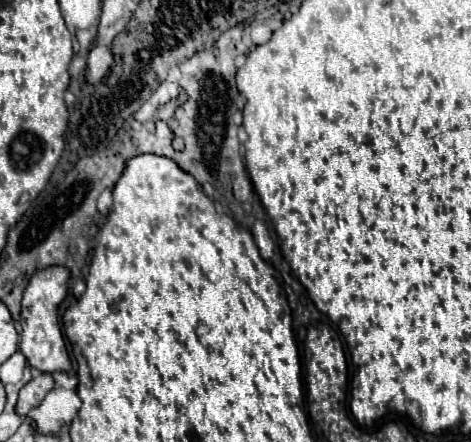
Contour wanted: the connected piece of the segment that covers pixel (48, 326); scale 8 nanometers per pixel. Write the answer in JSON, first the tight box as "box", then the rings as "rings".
{"box":[20,266,70,372],"rings":[[[52,266],[46,270],[38,270],[30,284],[24,290],[22,298],[22,336],[20,336],[20,352],[26,356],[28,364],[40,372],[70,372],[70,356],[66,352],[66,344],[62,338],[62,330],[58,324],[58,306],[66,296],[66,280],[70,272],[60,266]]]}

